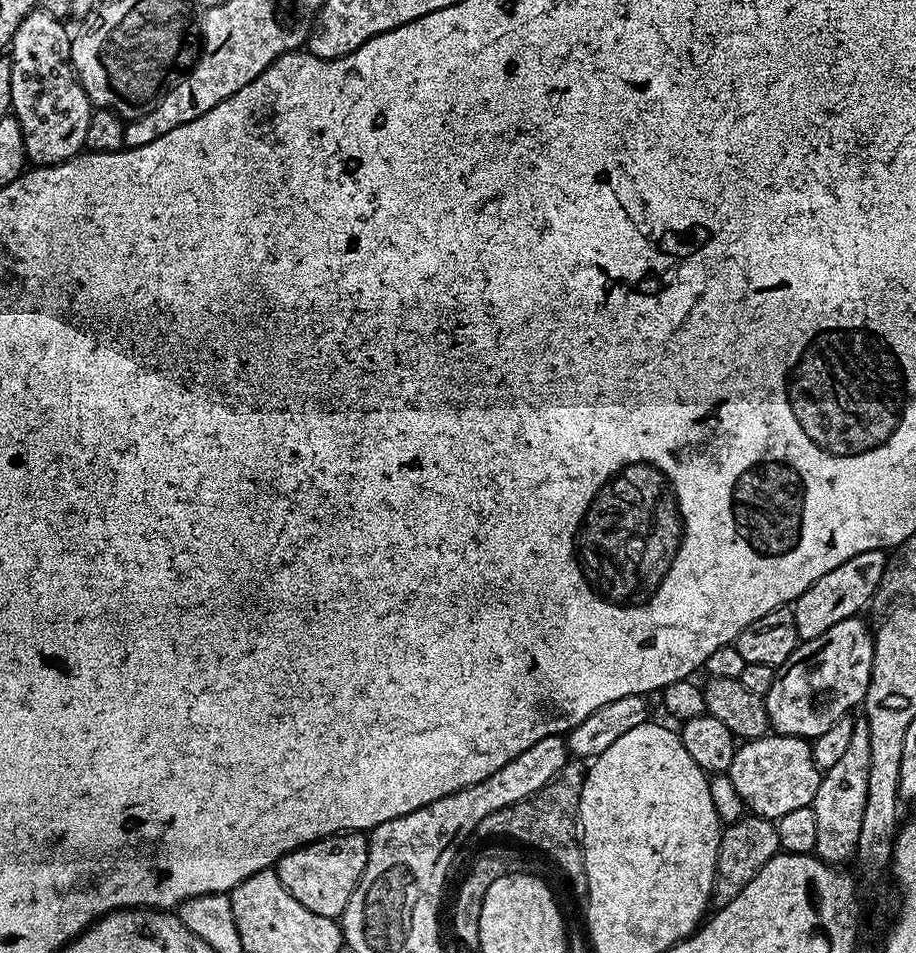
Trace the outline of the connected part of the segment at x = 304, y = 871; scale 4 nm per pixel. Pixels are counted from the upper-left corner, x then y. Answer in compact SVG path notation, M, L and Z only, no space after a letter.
M363 831L337 832L335 836L323 836L313 844L304 844L287 852L274 866L274 871L286 886L286 890L306 910L314 910L314 914L322 914L326 918L336 920L343 917L346 906L350 902L350 894L358 886L368 861L368 836Z

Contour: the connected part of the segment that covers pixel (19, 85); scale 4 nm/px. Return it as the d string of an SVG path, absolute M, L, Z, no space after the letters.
M33 10L22 18L10 45L11 107L22 130L27 163L42 168L85 151L86 130L94 111L72 65L72 36L64 25L65 21L53 14Z

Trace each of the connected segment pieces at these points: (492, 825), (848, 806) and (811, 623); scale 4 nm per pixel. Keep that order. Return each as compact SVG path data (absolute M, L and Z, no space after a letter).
M569 759L568 763L562 766L562 770L558 770L555 778L546 782L546 786L542 786L542 790L530 794L524 800L502 806L502 810L486 814L486 818L478 822L475 835L509 836L520 844L529 844L530 847L545 852L568 875L573 890L580 895L580 898L587 897L586 862L578 831L580 795L585 771L585 765L579 759Z
M853 723L850 743L842 758L821 775L818 794L812 799L811 808L817 820L818 842L815 856L833 866L844 866L856 855L858 834L862 827L862 810L866 810L866 786L870 778L870 734L868 725Z
M883 551L863 552L842 562L842 566L834 566L830 574L822 574L822 578L818 578L818 582L809 586L791 605L797 637L801 641L818 638L818 634L830 630L834 622L842 622L846 618L863 613L863 608L871 602L872 596L874 600L877 595L886 565L888 556Z

